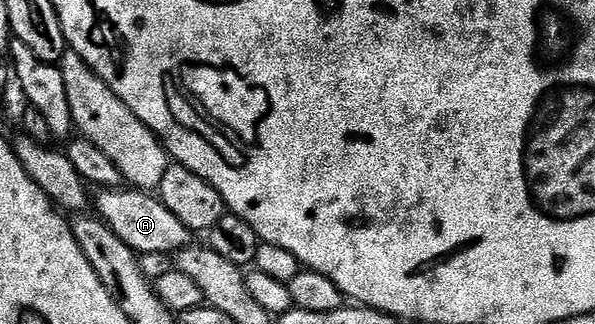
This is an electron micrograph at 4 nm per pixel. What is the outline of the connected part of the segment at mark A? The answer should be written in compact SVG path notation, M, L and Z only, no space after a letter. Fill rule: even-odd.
M101 189L96 194L95 211L97 207L101 222L113 230L119 241L127 241L134 253L173 255L192 244L193 233L162 205L160 198L140 189Z

